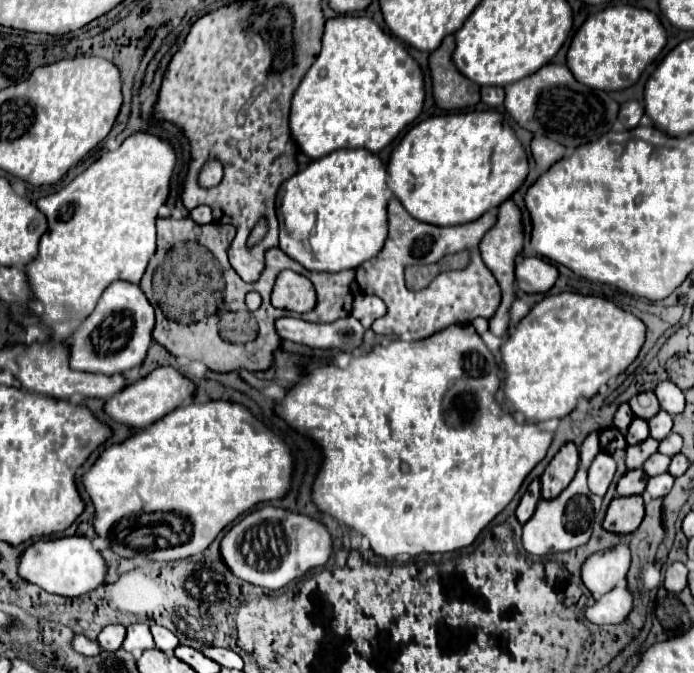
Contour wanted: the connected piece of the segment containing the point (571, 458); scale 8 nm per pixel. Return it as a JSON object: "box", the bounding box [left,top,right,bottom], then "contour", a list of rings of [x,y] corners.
{"box":[541,443,579,499],"contour":[[[567,443],[555,455],[555,459],[549,463],[549,467],[545,469],[545,473],[541,477],[543,499],[559,497],[561,491],[565,491],[569,487],[569,483],[573,481],[573,477],[577,473],[577,465],[579,465],[579,451],[575,449],[573,443]]]}

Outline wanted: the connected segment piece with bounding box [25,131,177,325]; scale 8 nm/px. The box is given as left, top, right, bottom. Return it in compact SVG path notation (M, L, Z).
M139 131L139 133L133 133L129 135L119 149L115 151L109 151L105 153L99 161L95 161L89 169L85 169L81 175L77 175L67 187L63 187L59 193L53 193L53 195L47 195L43 199L37 201L37 207L47 215L49 219L49 229L47 233L43 235L41 243L39 243L39 255L31 261L31 265L25 269L27 277L29 277L29 285L35 293L35 297L41 299L41 303L45 305L45 315L43 315L43 323L45 325L53 325L53 323L59 323L59 321L83 321L85 317L89 317L101 297L101 293L105 291L105 287L109 287L113 281L129 281L129 283L139 283L145 269L147 269L147 263L149 259L155 255L155 249L157 249L157 231L155 231L155 221L157 221L157 211L167 203L167 197L169 197L169 191L171 191L171 177L173 177L173 171L175 171L175 165L177 165L177 153L173 149L173 145L167 141L167 139L161 139L153 133L145 133L145 131Z

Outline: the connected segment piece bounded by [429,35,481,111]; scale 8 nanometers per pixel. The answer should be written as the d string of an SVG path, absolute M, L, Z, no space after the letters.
M449 35L429 59L433 77L433 97L435 103L445 111L475 107L481 101L481 85L473 83L465 75L459 75L453 63L453 51L455 37Z

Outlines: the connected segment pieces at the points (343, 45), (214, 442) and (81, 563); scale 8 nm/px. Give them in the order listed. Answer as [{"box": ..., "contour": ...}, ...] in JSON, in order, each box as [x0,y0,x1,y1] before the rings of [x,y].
[{"box":[291,15,425,159],"contour":[[[339,15],[327,19],[323,49],[319,59],[311,65],[303,83],[291,101],[291,131],[299,149],[311,159],[319,159],[337,149],[369,149],[373,153],[391,145],[423,111],[425,103],[425,75],[421,65],[409,55],[405,45],[393,35],[385,33],[369,17]]]},{"box":[85,401,295,561],"contour":[[[229,401],[205,405],[190,402],[131,439],[107,447],[85,473],[85,489],[97,509],[95,529],[99,537],[111,541],[111,549],[117,555],[175,561],[203,553],[225,527],[259,503],[283,499],[291,491],[293,469],[295,457],[289,445],[245,405]]]},{"box":[19,537,107,597],"contour":[[[63,537],[55,541],[37,541],[33,543],[19,561],[19,575],[41,589],[63,595],[63,597],[81,597],[85,593],[95,591],[105,583],[107,575],[107,561],[103,555],[91,545],[91,539],[87,537]]]}]

